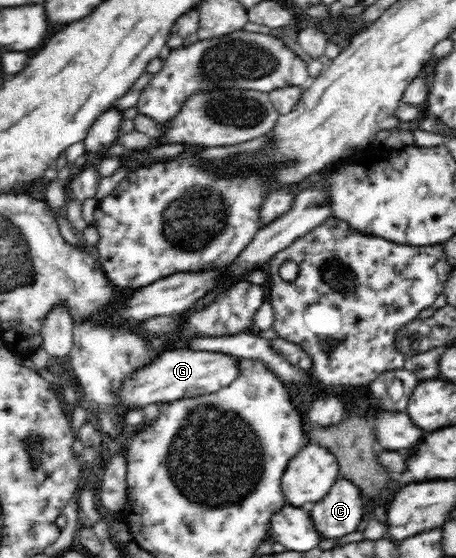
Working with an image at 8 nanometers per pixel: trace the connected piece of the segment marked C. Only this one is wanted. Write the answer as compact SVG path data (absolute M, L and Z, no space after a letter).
M339 477L321 501L310 505L310 514L321 536L329 539L355 533L367 513L362 489Z

